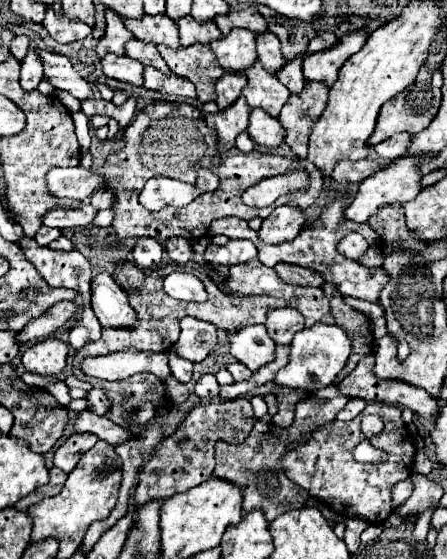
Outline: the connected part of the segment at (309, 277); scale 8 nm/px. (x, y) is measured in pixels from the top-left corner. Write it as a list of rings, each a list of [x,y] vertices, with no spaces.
[[[278,263],[276,267],[276,273],[282,281],[286,283],[292,283],[292,285],[306,285],[306,287],[320,287],[322,285],[322,277],[318,277],[312,269],[306,269],[306,267],[296,267],[296,265],[290,265],[290,263]]]

